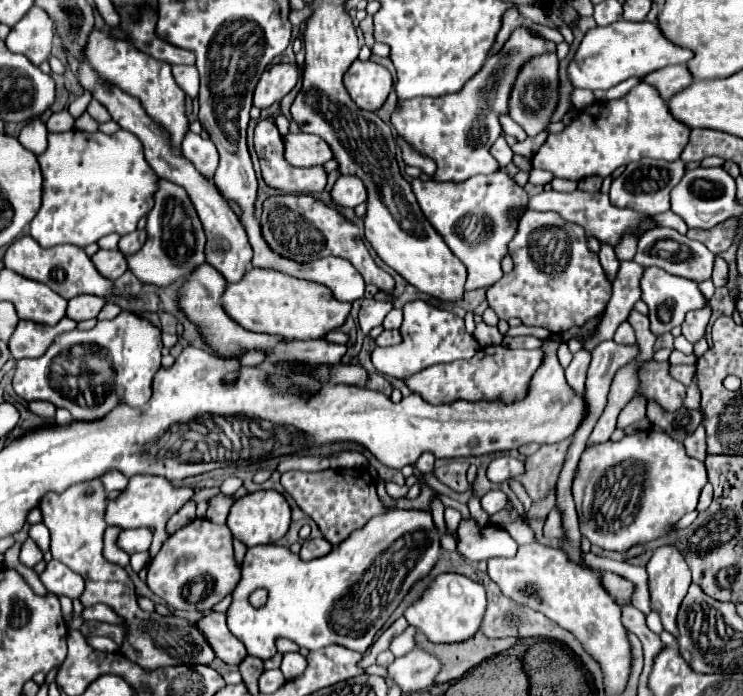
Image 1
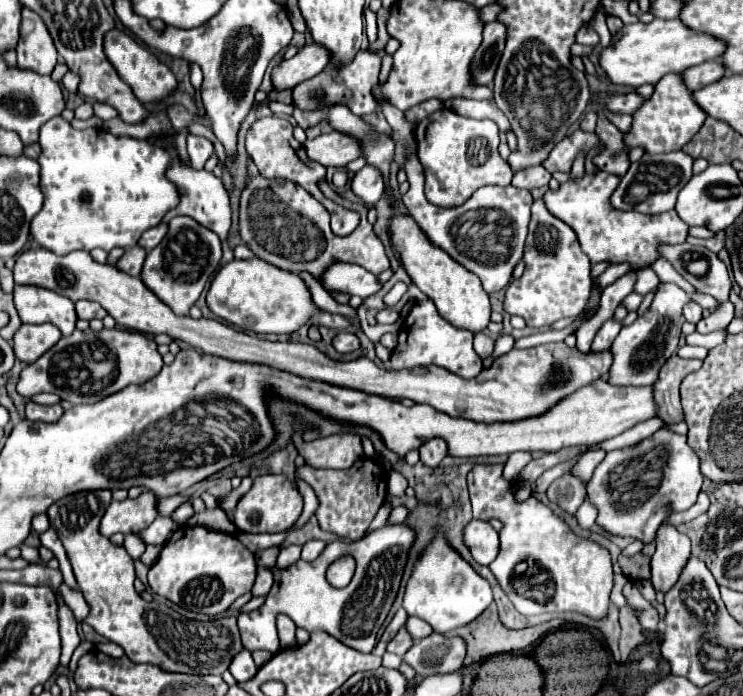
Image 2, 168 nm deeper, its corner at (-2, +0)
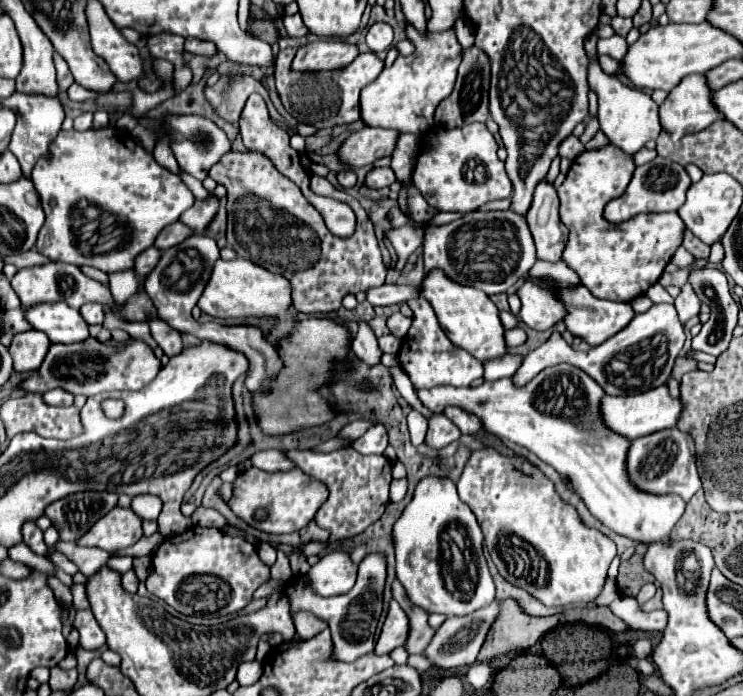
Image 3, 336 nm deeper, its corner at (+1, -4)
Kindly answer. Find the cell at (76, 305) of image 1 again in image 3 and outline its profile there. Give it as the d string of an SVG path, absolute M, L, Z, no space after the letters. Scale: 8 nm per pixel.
M85 303L81 309L79 309L79 313L85 317L85 321L89 323L89 325L103 325L103 319L105 319L105 313L103 313L103 307L101 305L97 305L97 303Z

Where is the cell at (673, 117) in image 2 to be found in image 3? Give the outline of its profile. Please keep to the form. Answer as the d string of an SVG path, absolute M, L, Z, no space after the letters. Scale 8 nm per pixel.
M703 75L683 77L669 91L667 99L659 107L659 121L661 127L671 135L671 139L681 139L685 135L699 133L713 121L721 119L721 113L713 109L709 97L711 91Z

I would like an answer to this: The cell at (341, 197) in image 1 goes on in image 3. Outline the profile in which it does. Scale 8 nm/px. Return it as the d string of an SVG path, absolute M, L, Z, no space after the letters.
M375 167L367 173L363 185L369 189L383 189L389 187L393 181L395 181L395 173L391 167Z

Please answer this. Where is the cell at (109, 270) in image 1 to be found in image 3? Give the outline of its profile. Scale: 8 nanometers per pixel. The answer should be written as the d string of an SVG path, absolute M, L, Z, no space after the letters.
M149 247L143 253L139 253L137 259L135 259L135 265L133 265L135 275L137 277L145 277L153 269L153 265L157 263L157 257L161 257L161 251L155 249L155 247Z

